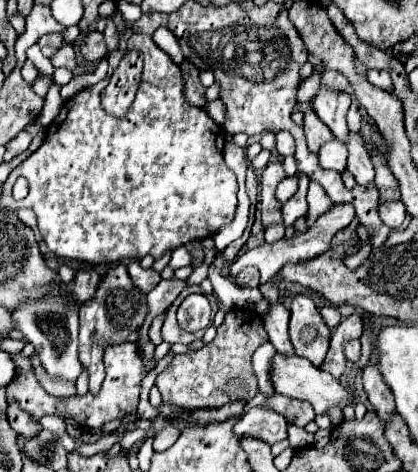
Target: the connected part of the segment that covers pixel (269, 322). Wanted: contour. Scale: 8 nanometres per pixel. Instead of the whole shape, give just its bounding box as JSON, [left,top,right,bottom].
[264,302,294,356]

